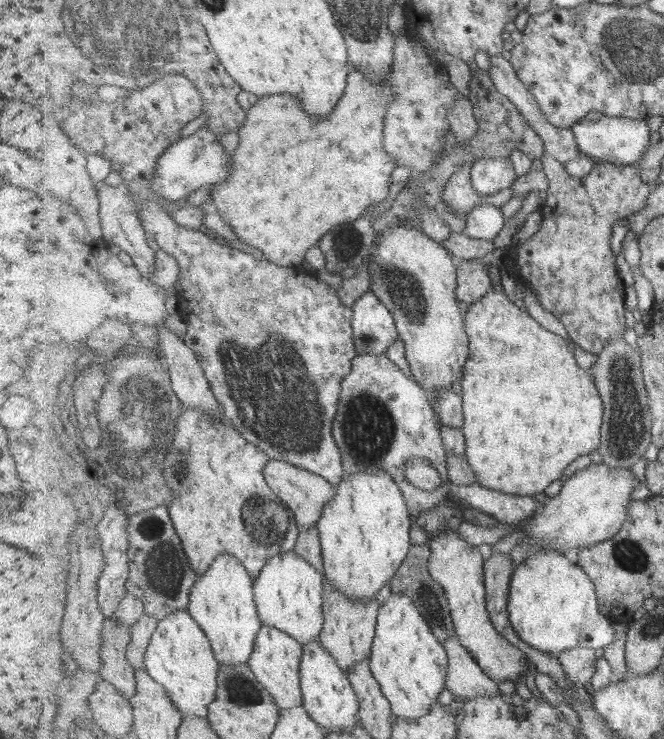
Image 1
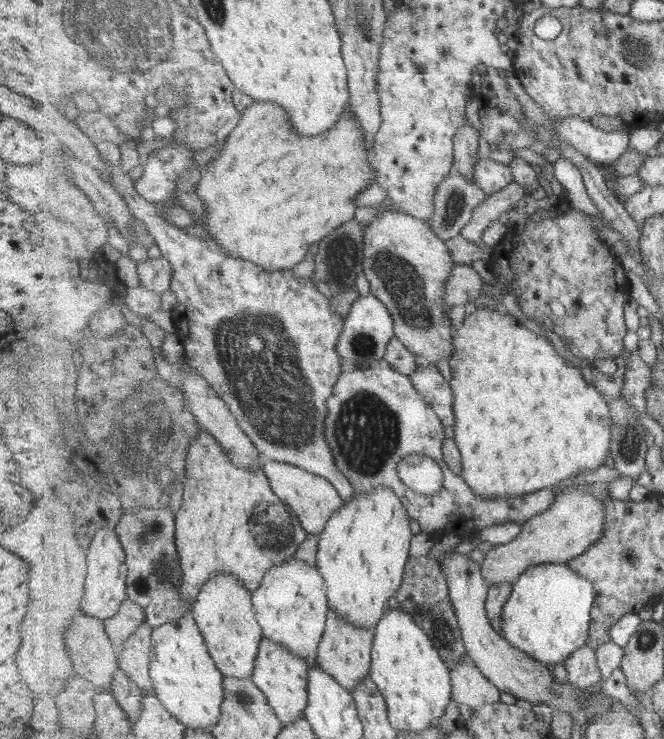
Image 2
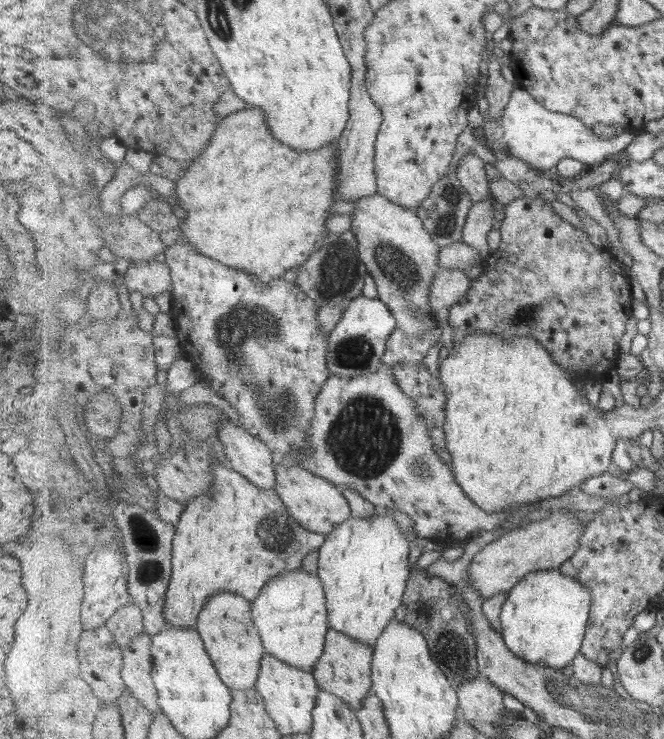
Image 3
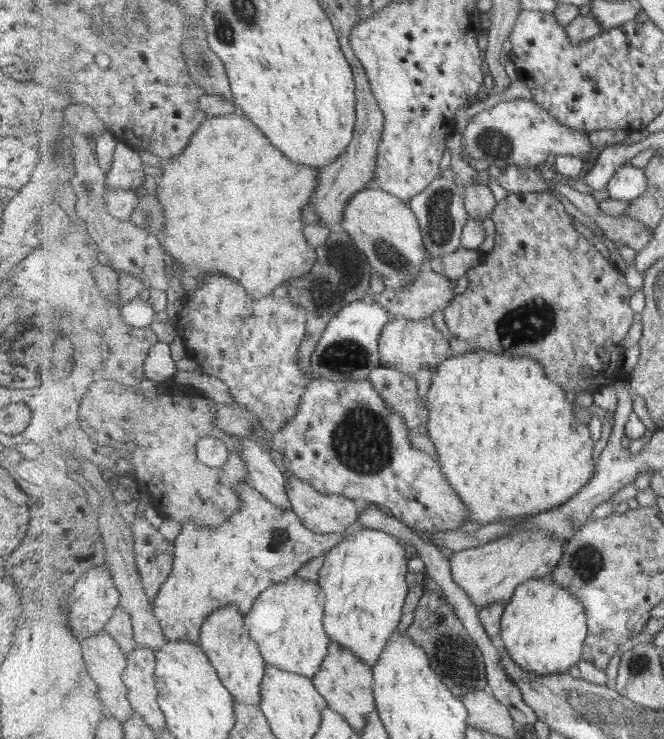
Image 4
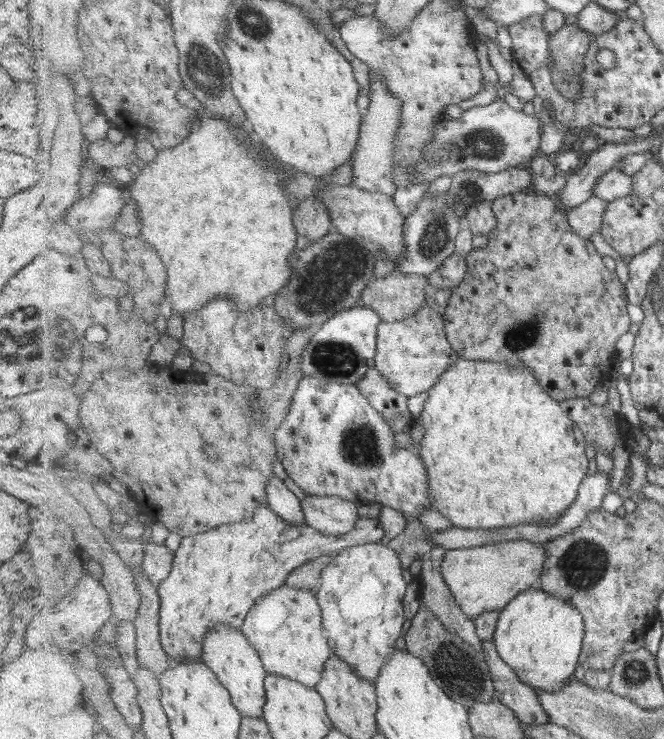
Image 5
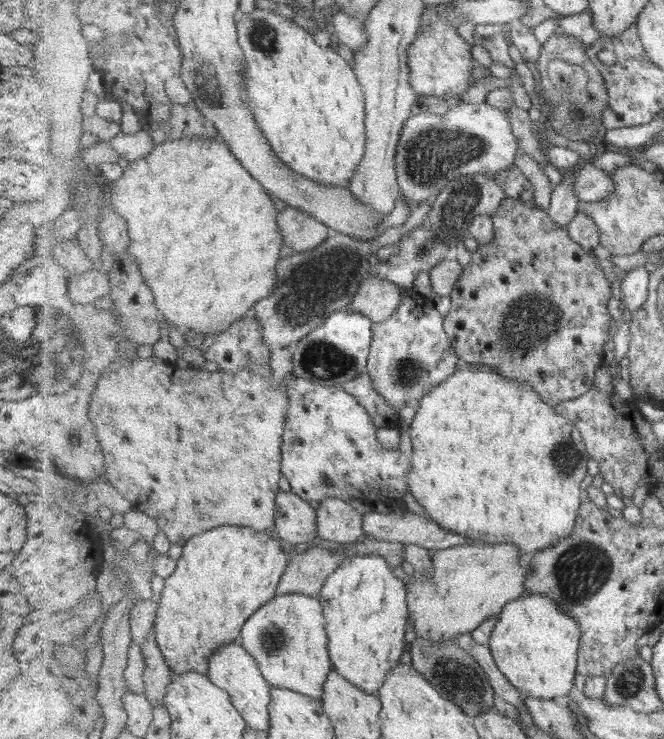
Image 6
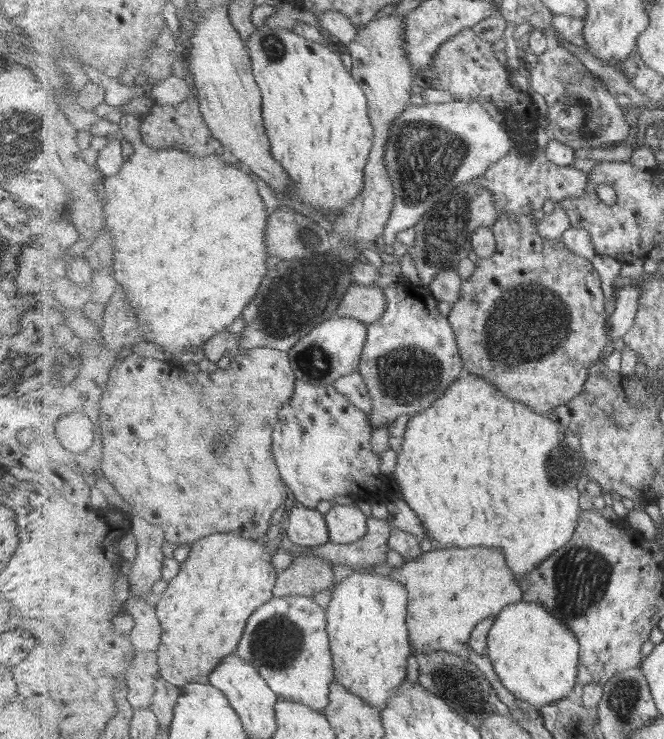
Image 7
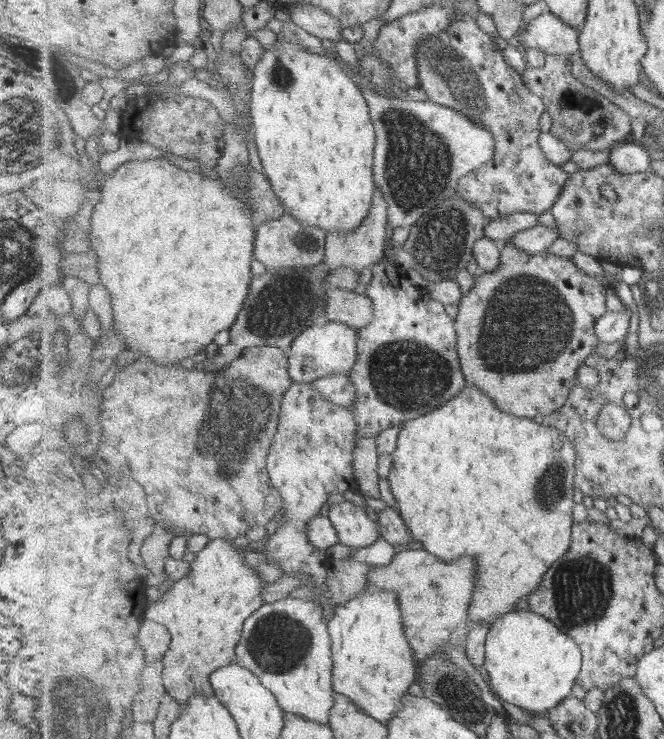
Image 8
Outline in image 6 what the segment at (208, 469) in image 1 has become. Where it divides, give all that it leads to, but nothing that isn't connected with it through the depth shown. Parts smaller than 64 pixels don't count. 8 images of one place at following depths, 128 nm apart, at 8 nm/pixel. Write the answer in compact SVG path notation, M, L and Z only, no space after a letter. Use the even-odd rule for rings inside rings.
M407 508L403 509L403 512L392 512L388 514L383 512L371 512L364 509L363 512L363 532L366 536L371 536L372 538L377 538L378 540L394 540L399 537L403 537L406 545L409 546L419 546L425 549L435 549L443 550L449 549L453 546L465 546L472 543L471 540L466 537L461 537L455 533L451 533L449 530L442 528L439 524L435 523L431 519L423 518L421 514L415 514L415 512L410 512ZM226 525L211 528L208 532L190 539L183 546L181 556L177 560L177 569L165 581L161 591L162 598L158 603L155 622L155 638L159 649L175 674L201 672L207 675L210 657L222 646L240 641L242 628L248 618L276 597L278 584L293 553L292 547L286 543L282 544L286 545L285 548L281 548L277 539L278 535L274 529L259 533L250 527Z

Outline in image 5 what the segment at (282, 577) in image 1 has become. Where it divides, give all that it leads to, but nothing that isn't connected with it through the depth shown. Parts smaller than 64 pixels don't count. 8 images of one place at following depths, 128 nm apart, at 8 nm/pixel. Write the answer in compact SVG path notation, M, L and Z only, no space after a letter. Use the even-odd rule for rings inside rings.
M285 584L261 596L241 628L253 648L260 653L268 674L299 680L309 688L316 688L323 678L325 664L332 655L323 616L316 591Z

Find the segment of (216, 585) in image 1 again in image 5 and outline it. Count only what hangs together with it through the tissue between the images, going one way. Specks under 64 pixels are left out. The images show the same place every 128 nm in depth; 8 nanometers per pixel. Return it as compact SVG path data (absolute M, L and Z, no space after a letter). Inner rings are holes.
M225 624L211 628L211 632L205 637L203 662L213 669L225 688L229 689L233 704L243 717L264 718L264 706L268 699L265 688L268 671L264 667L260 653L253 648L242 630L237 630L237 628L233 630Z

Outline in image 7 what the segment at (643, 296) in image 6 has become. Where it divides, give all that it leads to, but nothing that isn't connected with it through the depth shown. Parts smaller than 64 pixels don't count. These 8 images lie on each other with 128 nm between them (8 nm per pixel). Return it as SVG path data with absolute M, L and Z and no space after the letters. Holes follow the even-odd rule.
M619 284L616 290L616 309L608 316L608 336L611 339L623 339L633 326L641 298L639 289L641 289L639 286L633 286L633 284Z

